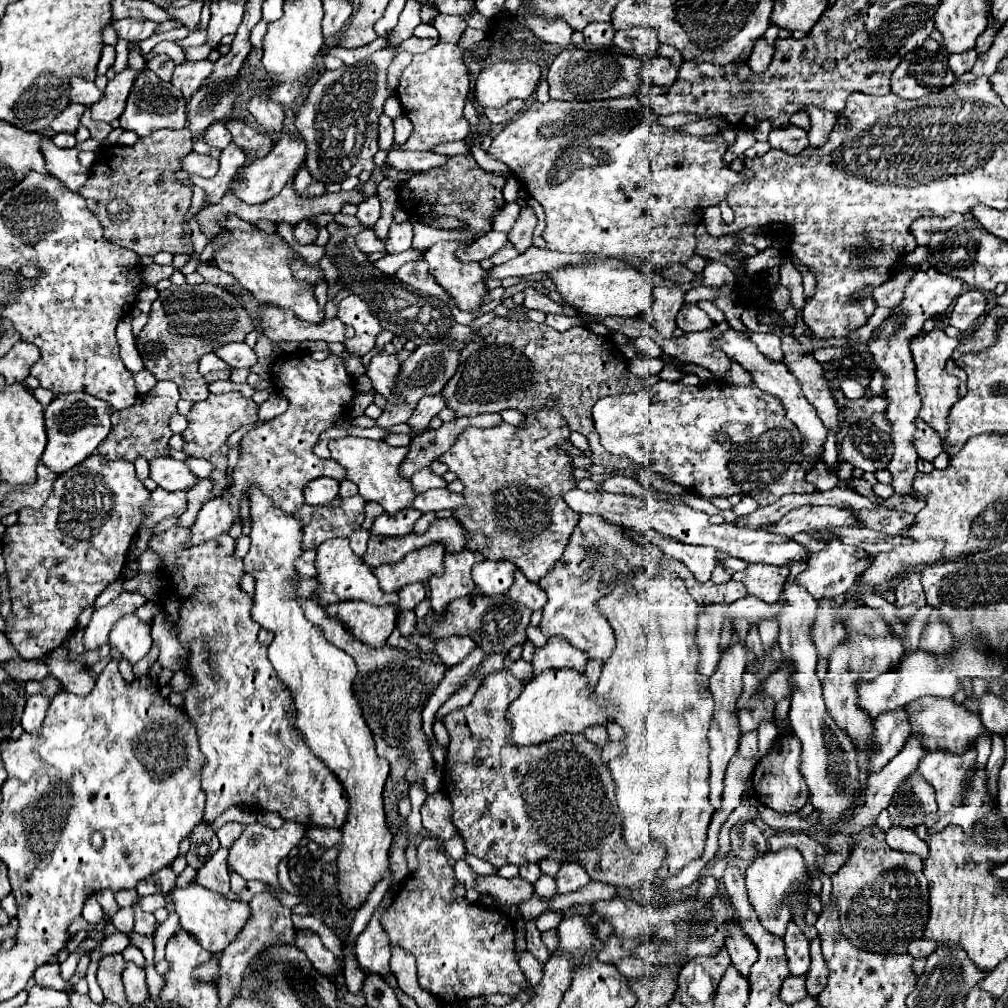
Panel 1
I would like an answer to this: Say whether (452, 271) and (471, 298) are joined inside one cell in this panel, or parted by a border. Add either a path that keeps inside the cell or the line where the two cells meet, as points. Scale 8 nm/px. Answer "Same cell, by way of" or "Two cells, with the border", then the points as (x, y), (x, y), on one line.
Same cell, by way of (463, 284)

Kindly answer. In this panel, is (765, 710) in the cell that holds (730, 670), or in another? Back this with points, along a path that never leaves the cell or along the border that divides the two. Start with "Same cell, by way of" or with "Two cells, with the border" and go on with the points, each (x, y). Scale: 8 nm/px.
Two cells, with the border (742, 733), (740, 731), (738, 723), (738, 708), (736, 703), (739, 699), (739, 696), (741, 695), (741, 690), (743, 687), (742, 676), (746, 671)

